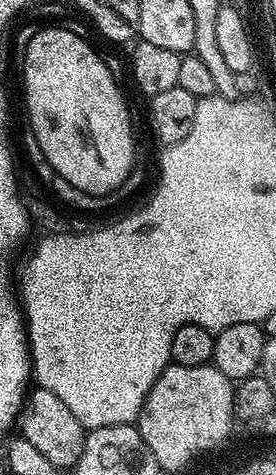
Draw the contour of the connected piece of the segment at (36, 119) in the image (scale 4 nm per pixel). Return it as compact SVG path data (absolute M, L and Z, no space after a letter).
M42 28L26 44L26 57L22 60L22 84L26 87L26 112L30 115L29 131L34 134L40 150L44 152L44 158L55 170L56 176L76 186L76 190L84 190L84 194L109 197L110 192L116 191L129 178L130 171L134 168L134 128L130 125L130 108L126 105L126 100L122 97L122 92L118 89L109 66L98 57L97 50L84 37L77 36L70 28Z

